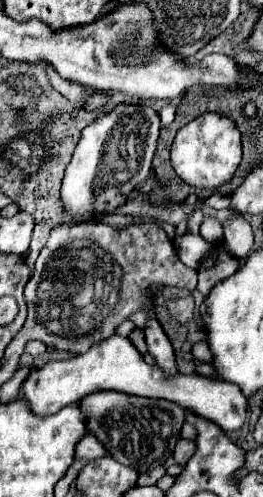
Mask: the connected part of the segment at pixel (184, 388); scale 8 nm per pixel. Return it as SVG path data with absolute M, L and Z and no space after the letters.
M119 334L95 342L83 354L67 360L49 362L43 368L31 370L29 378L23 384L23 396L29 400L33 412L39 416L59 412L61 408L101 390L115 390L133 396L165 398L177 402L187 412L215 422L225 432L239 430L247 418L247 398L239 386L221 378L209 378L201 374L167 374L159 366L149 366L143 356L139 356L139 350L131 344L131 340Z

